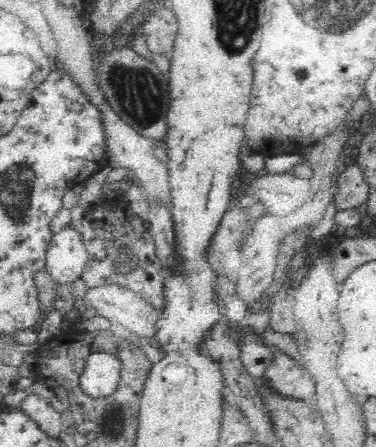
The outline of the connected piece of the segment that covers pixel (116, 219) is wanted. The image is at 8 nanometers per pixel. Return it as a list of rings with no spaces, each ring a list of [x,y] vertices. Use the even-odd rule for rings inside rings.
[[[123,188],[109,192],[102,199],[92,200],[76,216],[68,217],[74,229],[80,232],[85,244],[88,260],[78,288],[93,288],[118,283],[129,291],[140,295],[156,310],[163,308],[163,264],[156,254],[155,240],[147,229],[145,218],[135,213],[128,204]]]

